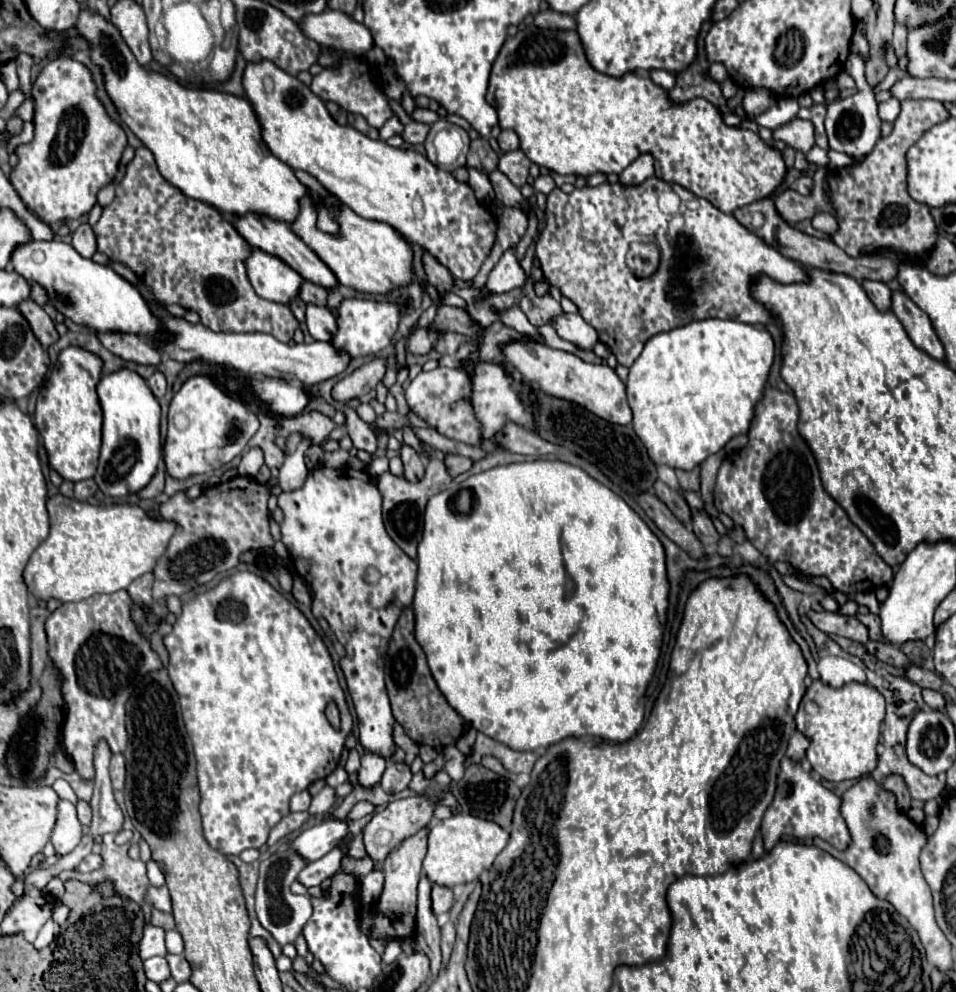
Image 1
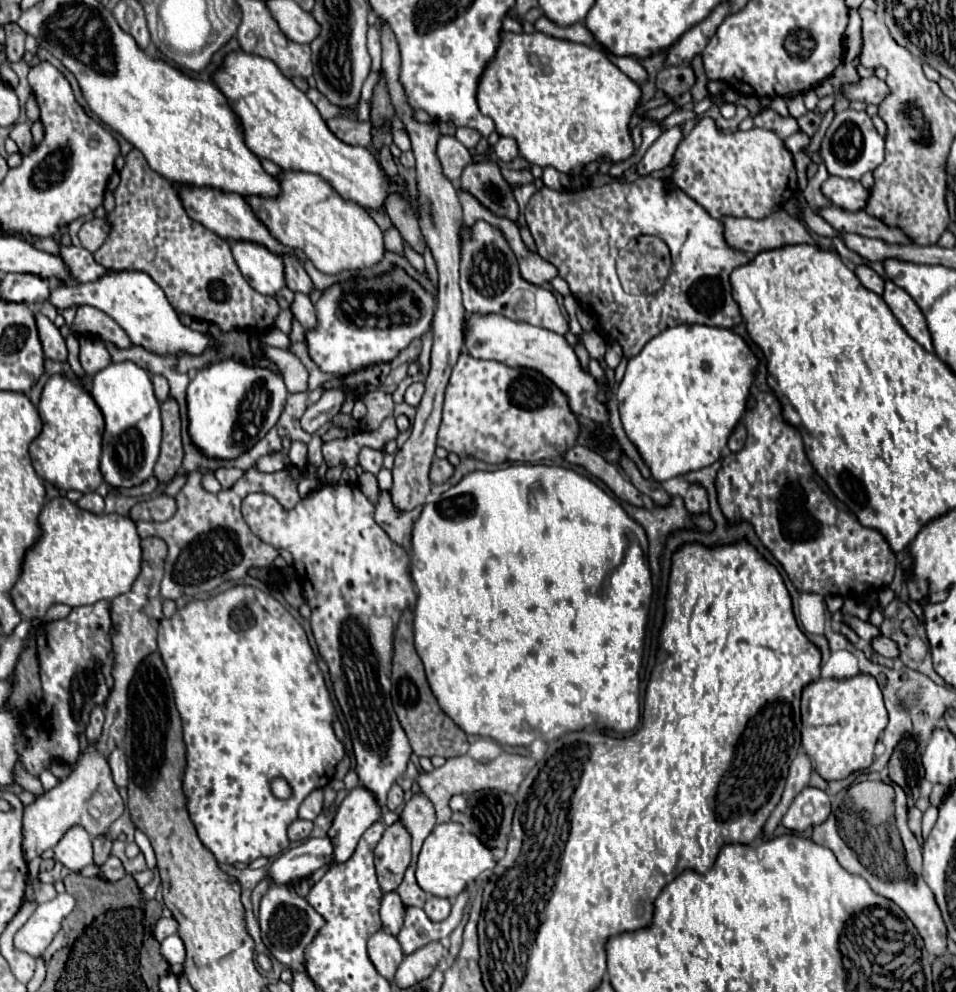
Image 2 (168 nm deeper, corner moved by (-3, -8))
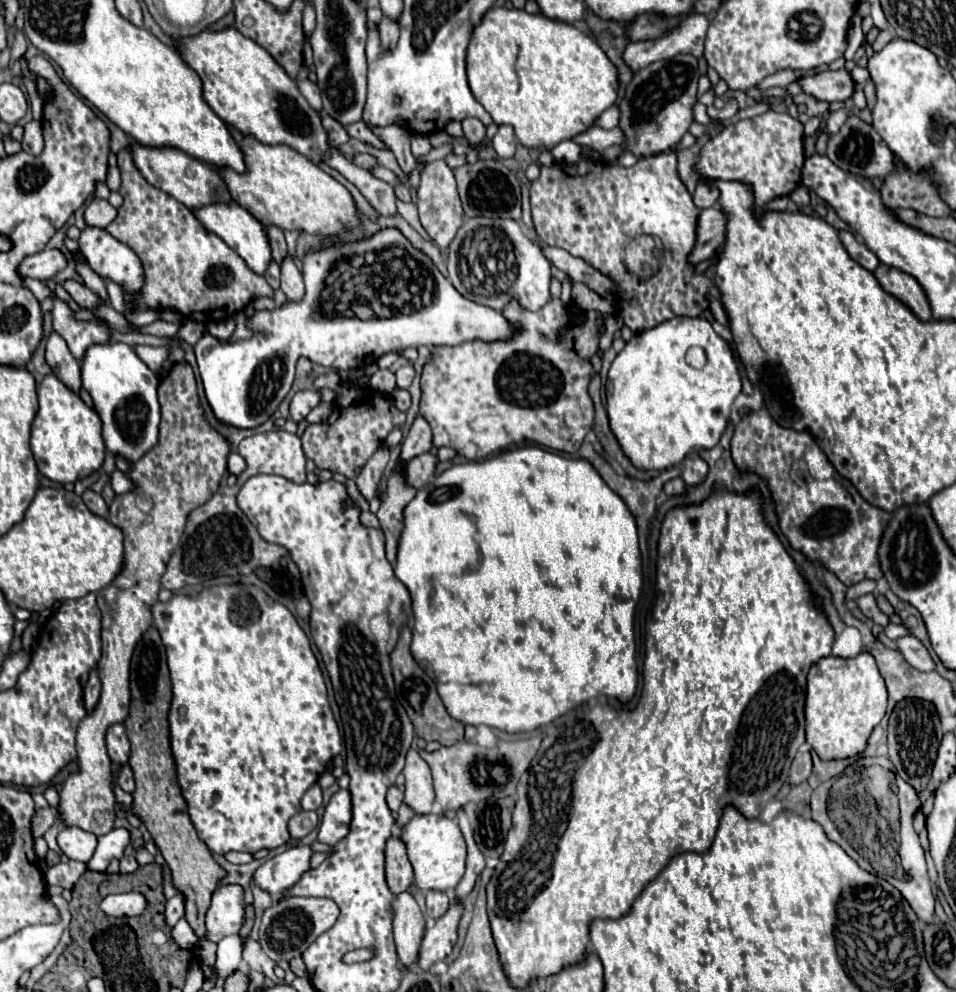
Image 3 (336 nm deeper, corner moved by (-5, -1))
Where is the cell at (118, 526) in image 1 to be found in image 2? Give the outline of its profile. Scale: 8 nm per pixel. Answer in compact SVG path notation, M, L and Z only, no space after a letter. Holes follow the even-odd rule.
M56 497L44 505L40 513L40 525L42 525L42 537L26 553L22 577L16 581L12 589L14 605L26 619L42 619L52 603L66 603L70 607L80 607L80 605L92 605L100 599L110 601L130 591L136 577L140 575L142 545L140 545L140 535L136 531L136 523L130 517L120 517L116 513L96 515L80 509L66 497Z

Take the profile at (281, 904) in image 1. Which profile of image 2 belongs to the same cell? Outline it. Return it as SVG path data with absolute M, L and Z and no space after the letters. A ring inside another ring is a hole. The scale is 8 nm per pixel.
M270 883L266 895L260 901L260 911L258 911L258 921L262 929L262 941L270 949L270 953L284 965L296 971L304 971L304 951L318 929L322 927L324 919L310 907L310 903L302 897L296 895L292 885L276 885Z

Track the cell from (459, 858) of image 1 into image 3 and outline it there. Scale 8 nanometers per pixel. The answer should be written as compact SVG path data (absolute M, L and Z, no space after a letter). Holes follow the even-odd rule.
M414 814L410 822L400 828L400 840L406 846L408 860L414 868L416 886L420 890L448 892L458 886L466 868L466 842L460 826L454 820L446 818L444 814Z

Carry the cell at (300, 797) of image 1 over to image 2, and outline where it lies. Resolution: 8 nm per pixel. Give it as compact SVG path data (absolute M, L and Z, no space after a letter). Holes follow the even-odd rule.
M316 789L302 801L298 809L298 817L314 821L320 813L322 813L322 789Z

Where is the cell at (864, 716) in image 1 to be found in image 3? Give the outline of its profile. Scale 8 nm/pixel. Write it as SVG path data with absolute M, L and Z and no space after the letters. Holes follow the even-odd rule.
M870 652L854 658L824 656L812 664L806 686L806 742L822 760L850 758L866 748L872 728L886 714L886 686Z

